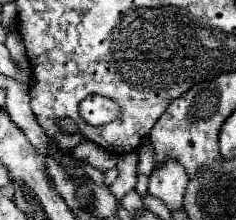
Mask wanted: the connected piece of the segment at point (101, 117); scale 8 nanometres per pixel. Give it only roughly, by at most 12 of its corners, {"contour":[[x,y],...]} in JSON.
{"contour":[[92,94],[80,102],[88,124],[118,116],[118,102]]}

